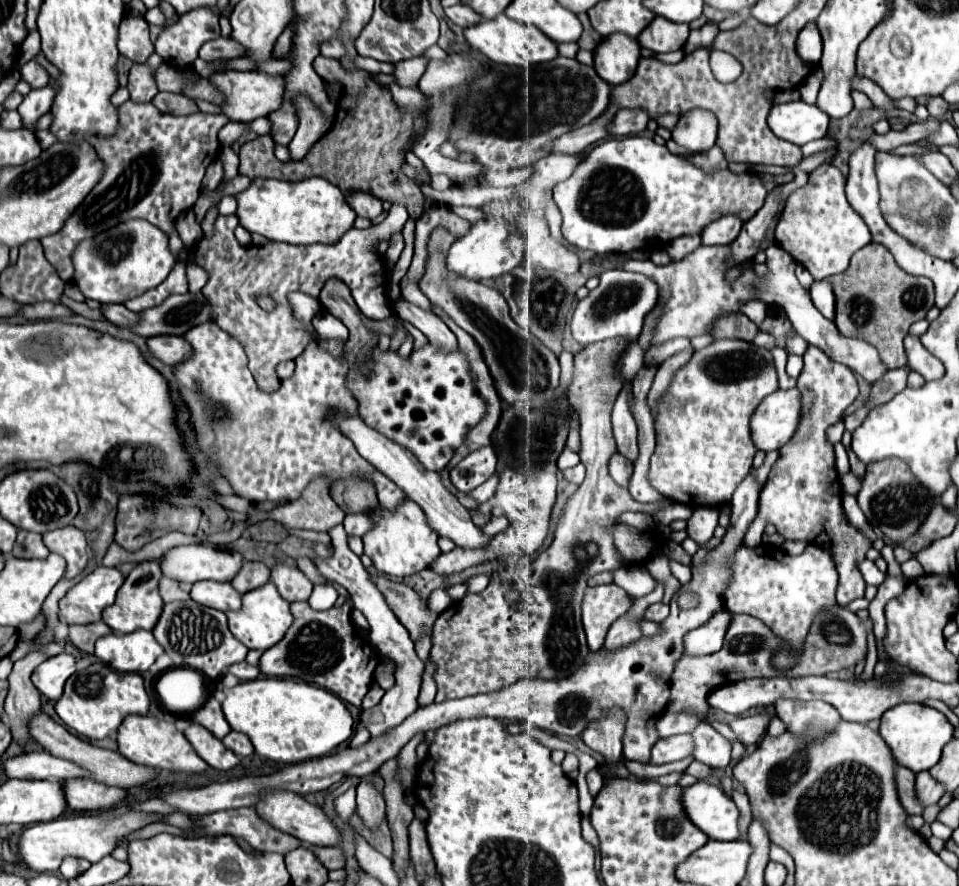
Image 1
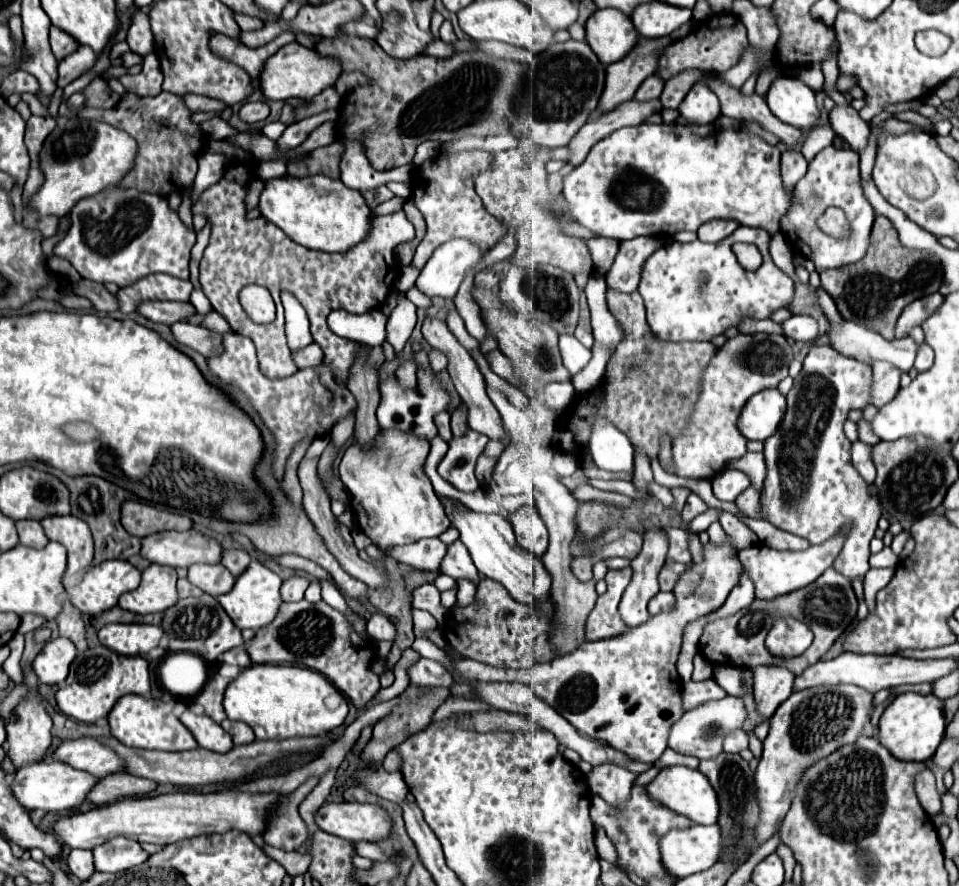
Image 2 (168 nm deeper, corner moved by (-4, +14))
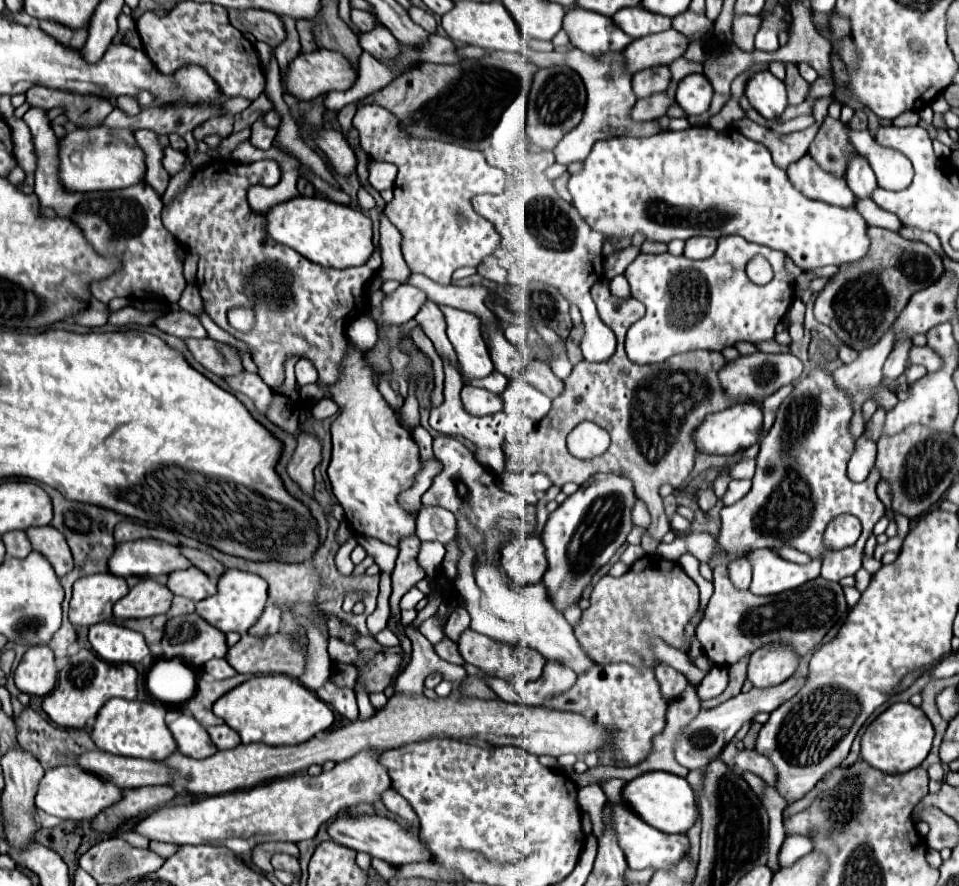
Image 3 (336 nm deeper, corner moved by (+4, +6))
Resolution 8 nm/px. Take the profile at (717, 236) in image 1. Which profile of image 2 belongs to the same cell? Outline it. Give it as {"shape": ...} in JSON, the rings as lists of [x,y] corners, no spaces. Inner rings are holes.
{"shape":[[[709,221],[707,225],[699,227],[699,239],[705,243],[717,243],[721,239],[725,239],[729,233],[733,233],[737,229],[735,221]]]}

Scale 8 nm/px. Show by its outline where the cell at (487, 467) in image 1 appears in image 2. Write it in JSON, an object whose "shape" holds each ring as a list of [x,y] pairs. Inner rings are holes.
{"shape":[[[467,431],[461,437],[449,441],[449,451],[437,467],[437,473],[463,493],[473,493],[481,485],[475,477],[475,461],[487,445],[487,437],[475,431]]]}

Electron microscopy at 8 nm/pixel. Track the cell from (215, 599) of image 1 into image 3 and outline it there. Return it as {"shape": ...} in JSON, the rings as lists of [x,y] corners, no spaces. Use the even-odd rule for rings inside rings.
{"shape":[[[189,567],[183,571],[171,573],[167,587],[173,591],[173,595],[181,595],[191,601],[201,601],[201,599],[215,595],[217,583],[211,581],[201,569]]]}

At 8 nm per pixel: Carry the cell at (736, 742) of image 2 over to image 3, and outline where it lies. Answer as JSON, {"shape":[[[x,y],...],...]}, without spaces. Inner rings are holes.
{"shape":[[[749,749],[737,751],[737,755],[733,757],[733,763],[735,763],[735,767],[739,767],[739,769],[743,769],[743,771],[755,773],[755,775],[759,775],[765,783],[769,783],[771,787],[775,787],[775,769],[773,769],[771,761],[767,761],[765,757],[757,755],[755,751],[749,751]]]}

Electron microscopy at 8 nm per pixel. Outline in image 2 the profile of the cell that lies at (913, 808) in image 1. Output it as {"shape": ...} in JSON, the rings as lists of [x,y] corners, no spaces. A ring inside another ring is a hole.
{"shape":[[[925,769],[925,773],[919,773],[919,777],[915,779],[915,789],[917,789],[917,797],[921,801],[921,807],[925,809],[927,815],[937,815],[941,813],[941,797],[935,789],[935,777],[929,769]]]}

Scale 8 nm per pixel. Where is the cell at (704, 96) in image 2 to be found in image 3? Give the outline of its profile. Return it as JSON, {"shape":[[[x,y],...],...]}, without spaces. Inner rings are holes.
{"shape":[[[687,75],[677,87],[677,103],[687,117],[703,115],[709,109],[713,97],[713,87],[705,75]]]}

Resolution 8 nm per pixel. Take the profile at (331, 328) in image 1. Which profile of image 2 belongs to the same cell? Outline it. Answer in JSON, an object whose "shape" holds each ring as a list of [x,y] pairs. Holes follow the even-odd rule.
{"shape":[[[371,309],[363,315],[333,311],[327,317],[327,325],[335,335],[355,339],[369,347],[385,343],[385,339],[387,339],[385,323],[387,323],[387,317],[381,309]]]}

